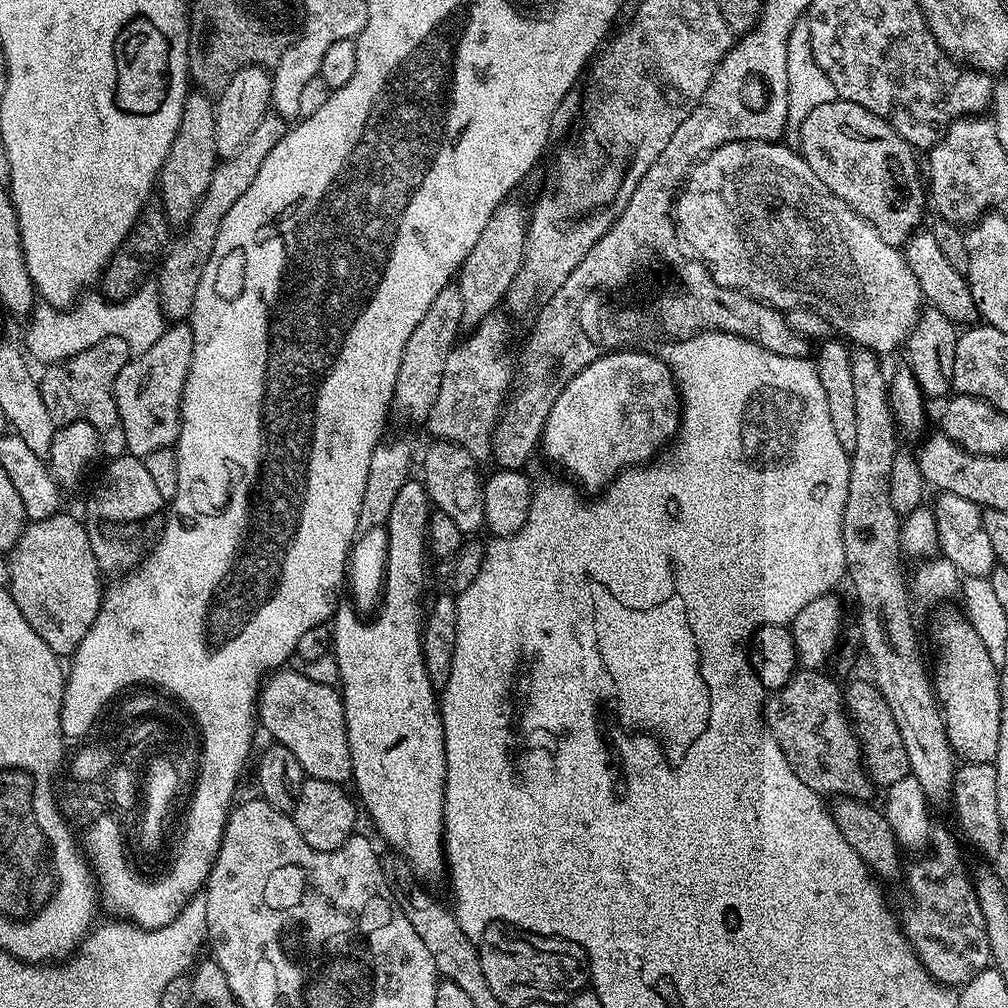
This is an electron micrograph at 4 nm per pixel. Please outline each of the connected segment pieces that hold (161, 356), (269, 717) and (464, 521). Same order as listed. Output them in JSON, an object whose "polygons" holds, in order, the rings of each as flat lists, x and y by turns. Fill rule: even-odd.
{"polygons":[[[172,322,165,327,162,338,150,346,150,350,135,353,126,366,116,375,114,398,118,414,122,418,122,430,126,430,126,446,133,456,145,457,154,454,154,450,172,448,180,433,180,403,194,354,194,334,188,322]],[[280,670,263,681,258,697,258,720,275,743,286,746,313,780,347,781,348,723,342,715,342,697,331,684,308,681,299,670]],[[436,440,424,452,424,476,422,483,428,491,428,499,435,511,447,514,466,534,476,534,484,528,486,506,482,506,484,486,477,457,449,440]]]}

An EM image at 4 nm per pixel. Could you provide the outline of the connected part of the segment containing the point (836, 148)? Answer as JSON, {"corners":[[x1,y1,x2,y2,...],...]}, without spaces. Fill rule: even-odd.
{"corners":[[837,98,826,105,817,106,807,115,798,129,800,144,798,151,804,160,818,174,818,178,839,200,846,202,856,211,856,215,867,220,878,230,882,242,892,248,900,248,908,243,912,233,921,227,920,219,926,208,926,188,922,183,922,168,916,165,917,153,896,133,885,120,870,114,862,106,849,100]]}

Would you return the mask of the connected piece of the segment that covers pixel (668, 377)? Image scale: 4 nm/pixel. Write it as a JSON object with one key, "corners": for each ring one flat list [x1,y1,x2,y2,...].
{"corners":[[632,350,608,352,602,358,590,362,590,366,582,369,577,376,570,378,562,394,558,394,558,402,550,406,550,414,546,418,542,452,558,467,565,468,581,489,589,488,592,494,607,488,625,468,649,463,675,440,680,428,682,405,671,368,659,355,628,351]]}

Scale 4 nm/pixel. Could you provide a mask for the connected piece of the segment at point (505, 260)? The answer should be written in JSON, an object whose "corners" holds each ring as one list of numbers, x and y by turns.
{"corners":[[505,202,496,208,496,212,486,222,486,230,478,234,478,242,474,242,474,250,466,258,466,262,458,273,458,287,464,303,464,324,475,326,490,313,497,311,496,304,505,299,510,290,510,282,514,282,514,274,522,266,524,244,528,240,526,216,513,202]]}

